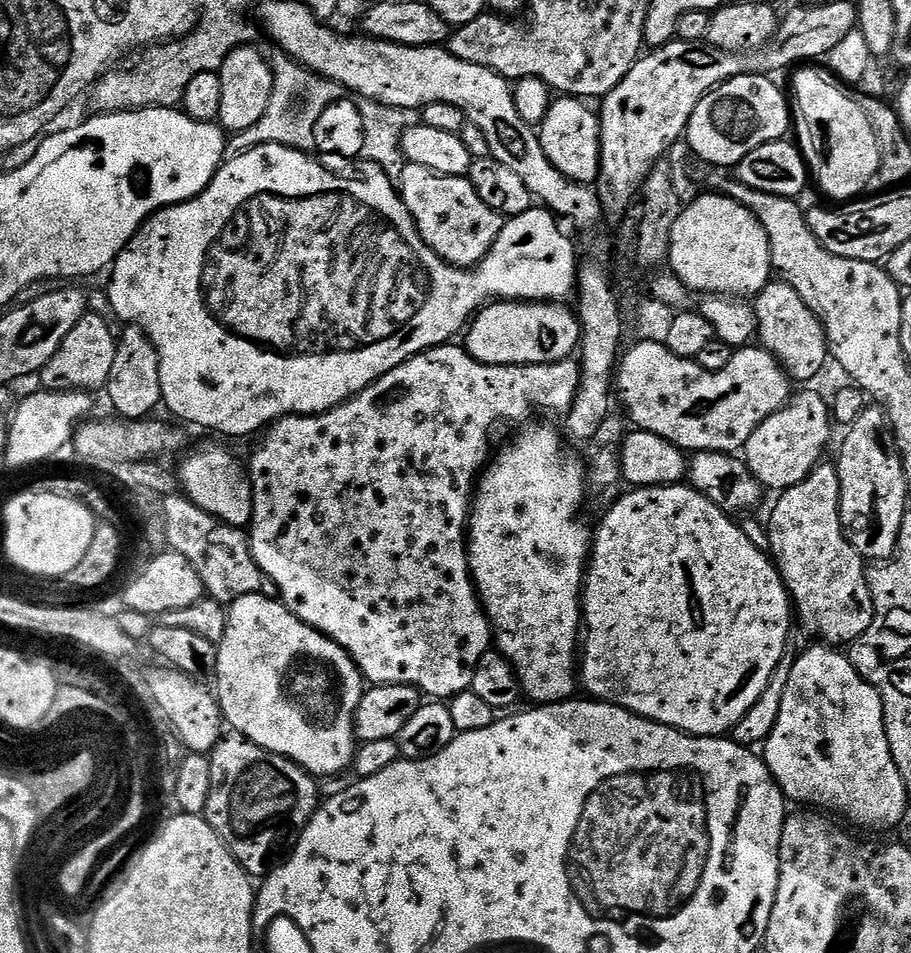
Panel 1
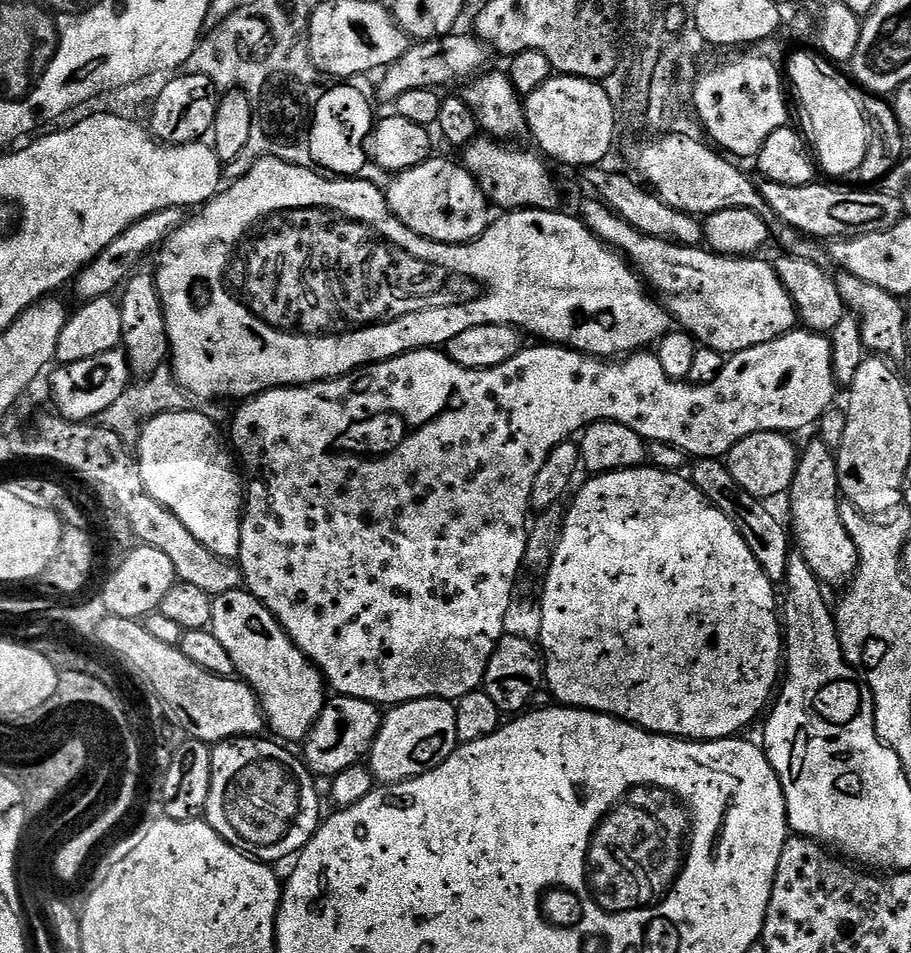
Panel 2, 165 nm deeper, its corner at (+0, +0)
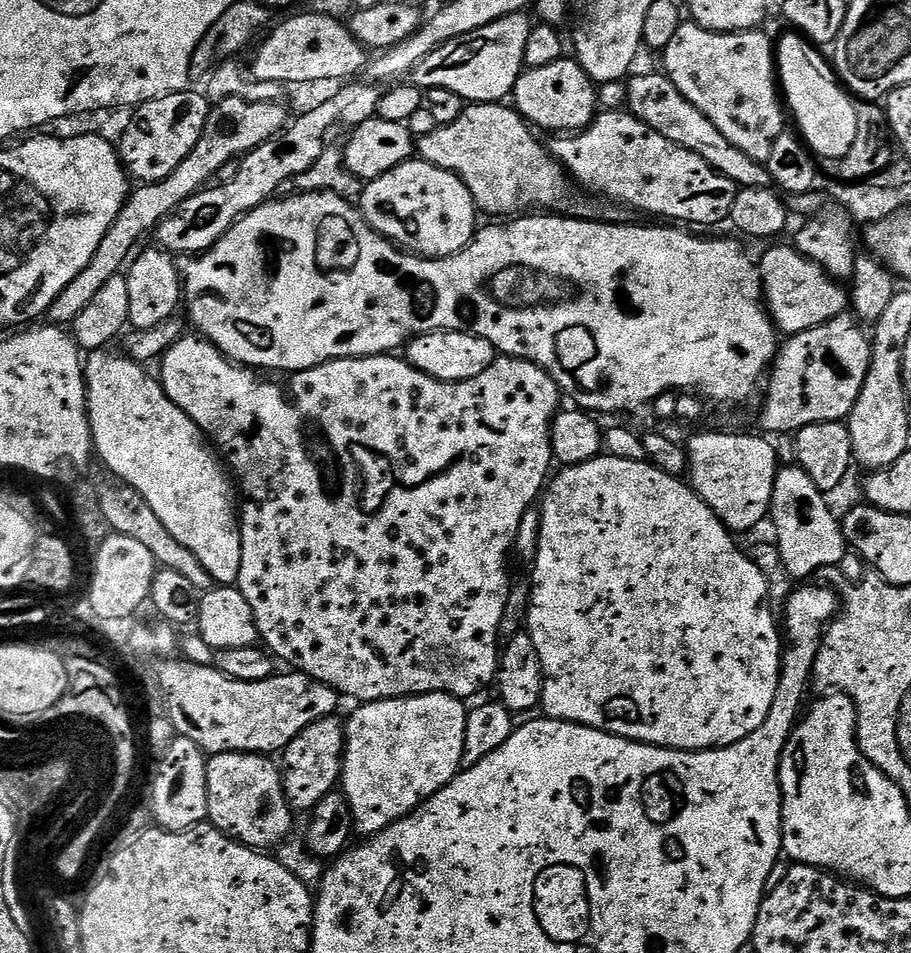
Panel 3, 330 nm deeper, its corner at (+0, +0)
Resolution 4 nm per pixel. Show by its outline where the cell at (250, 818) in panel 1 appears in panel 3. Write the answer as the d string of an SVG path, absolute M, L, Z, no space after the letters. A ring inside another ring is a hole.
M218 752L207 757L207 823L239 844L257 850L272 850L292 832L294 809L284 793L284 777L277 761L267 755Z

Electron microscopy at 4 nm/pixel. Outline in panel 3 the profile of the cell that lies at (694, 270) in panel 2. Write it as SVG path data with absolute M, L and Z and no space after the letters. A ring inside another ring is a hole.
M791 243L770 249L758 260L758 267L768 315L785 337L822 326L849 311L849 289L841 281L832 279L819 264L807 260Z

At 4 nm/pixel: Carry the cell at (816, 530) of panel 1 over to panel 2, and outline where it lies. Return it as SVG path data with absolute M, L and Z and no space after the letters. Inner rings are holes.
M820 438L814 439L808 449L803 449L802 455L796 462L796 473L792 479L790 497L792 496L792 524L790 532L794 537L794 548L799 556L804 559L806 566L825 586L831 584L847 585L856 574L856 568L860 564L858 550L846 530L846 526L840 517L842 511L842 493L838 482L838 466L835 455L830 454L830 448Z

